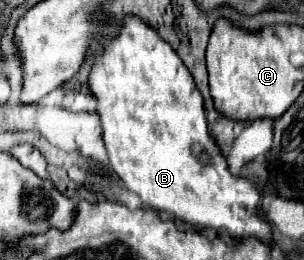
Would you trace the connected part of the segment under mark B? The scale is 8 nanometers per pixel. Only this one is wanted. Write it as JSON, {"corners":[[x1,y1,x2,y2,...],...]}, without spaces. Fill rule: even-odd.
{"corners":[[126,18,120,34,104,48,102,56,98,56,88,84,98,98,96,110,102,118,104,144,108,150,110,166,122,178,124,186,142,198,144,206,168,212,170,216,200,228,206,228,208,224,216,230,226,230,236,240,254,236,264,244,274,244,272,226,260,218,258,202,262,200,262,194,248,178,230,172,222,148,206,126,202,96,188,68,174,52,174,48,162,40,148,24,138,18]]}

